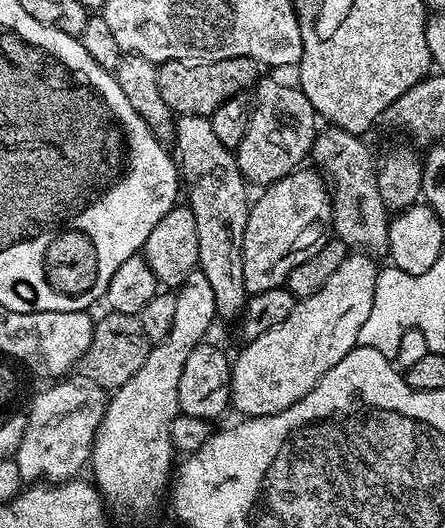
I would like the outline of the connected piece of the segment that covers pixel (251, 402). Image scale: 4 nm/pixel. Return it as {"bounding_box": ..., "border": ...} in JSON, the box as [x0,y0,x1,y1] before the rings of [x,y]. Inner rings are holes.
{"bounding_box":[231,252,378,418],"border":[[[352,252],[348,257],[342,260],[342,264],[338,264],[338,268],[330,275],[330,280],[326,280],[326,284],[322,284],[322,288],[318,288],[318,292],[314,292],[314,296],[309,298],[301,298],[297,301],[294,312],[290,312],[290,316],[286,316],[286,320],[282,320],[282,324],[274,324],[274,328],[270,328],[270,332],[262,332],[257,338],[251,339],[247,343],[248,346],[240,355],[235,356],[232,365],[231,379],[231,409],[236,409],[240,416],[244,418],[261,418],[267,414],[277,414],[286,408],[290,408],[298,400],[302,400],[302,396],[306,396],[318,384],[318,380],[322,380],[322,376],[326,372],[330,372],[330,368],[334,368],[334,364],[338,364],[338,360],[342,360],[342,356],[346,356],[350,351],[358,345],[358,332],[362,332],[362,324],[366,320],[366,316],[370,314],[370,304],[374,302],[374,288],[376,287],[376,275],[378,266],[367,253]]]}

